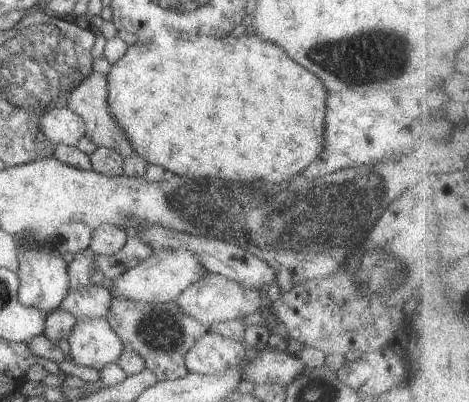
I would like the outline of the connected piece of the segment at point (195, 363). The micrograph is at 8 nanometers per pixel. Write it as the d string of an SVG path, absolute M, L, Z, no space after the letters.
M208 330L185 354L185 365L190 373L206 376L223 373L242 362L248 347L245 342L236 342Z

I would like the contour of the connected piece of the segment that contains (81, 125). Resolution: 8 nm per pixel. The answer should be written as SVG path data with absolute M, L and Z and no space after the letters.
M53 108L40 116L44 136L54 144L75 146L86 134L86 122L70 108Z

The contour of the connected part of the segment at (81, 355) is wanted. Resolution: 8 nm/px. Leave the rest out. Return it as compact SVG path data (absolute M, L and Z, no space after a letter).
M84 318L77 320L76 324L72 326L69 334L70 355L74 363L82 366L89 366L102 370L106 364L112 364L118 360L118 356L125 350L122 346L122 341L118 338L115 330L106 319L102 318Z

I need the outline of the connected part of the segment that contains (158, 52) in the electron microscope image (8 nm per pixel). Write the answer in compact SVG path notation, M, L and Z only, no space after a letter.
M240 36L240 38L194 38L194 40L178 40L160 48L154 42L128 47L126 52L112 64L112 70L106 76L108 112L116 120L116 124L126 134L130 146L137 155L145 158L150 164L163 166L168 174L181 175L182 177L224 178L230 182L254 182L266 180L272 184L288 182L296 174L300 174L314 158L324 150L324 114L326 114L326 98L328 92L320 78L310 74L306 68L300 68L294 60L286 56L286 52L272 44L264 42L254 36Z

